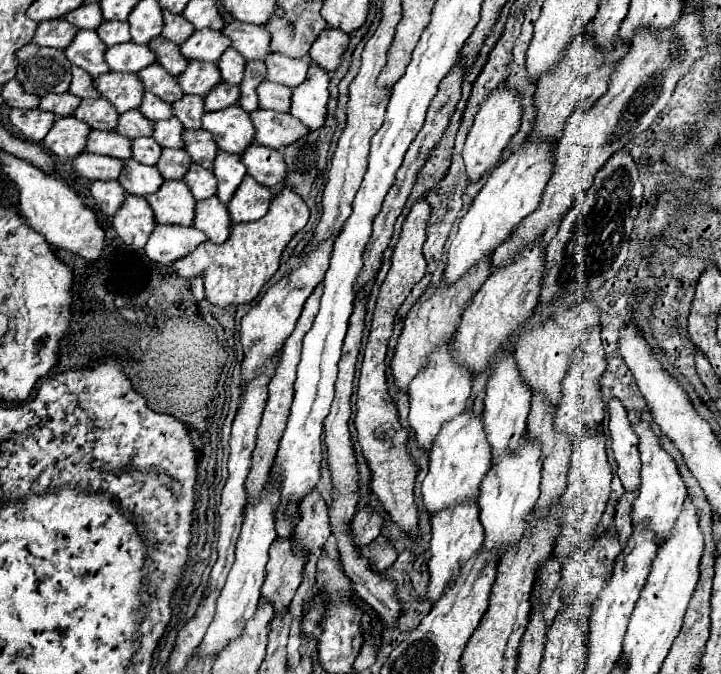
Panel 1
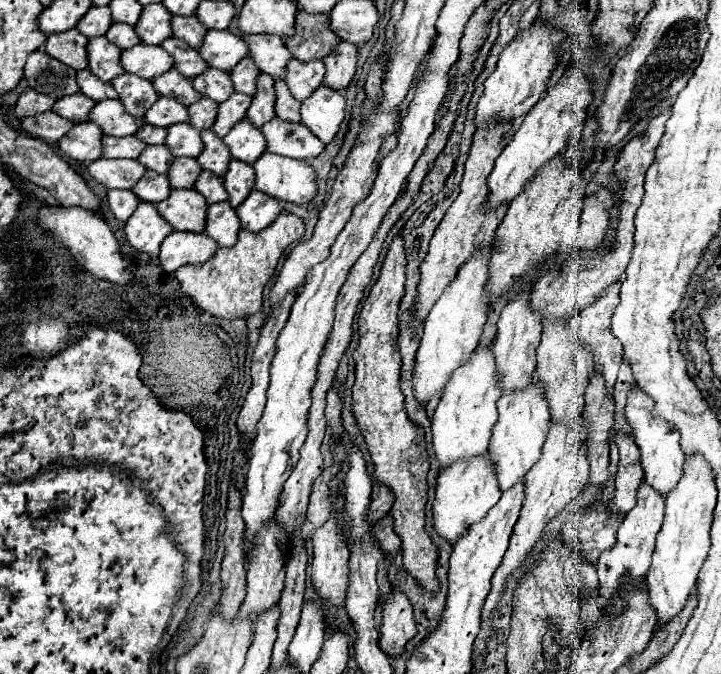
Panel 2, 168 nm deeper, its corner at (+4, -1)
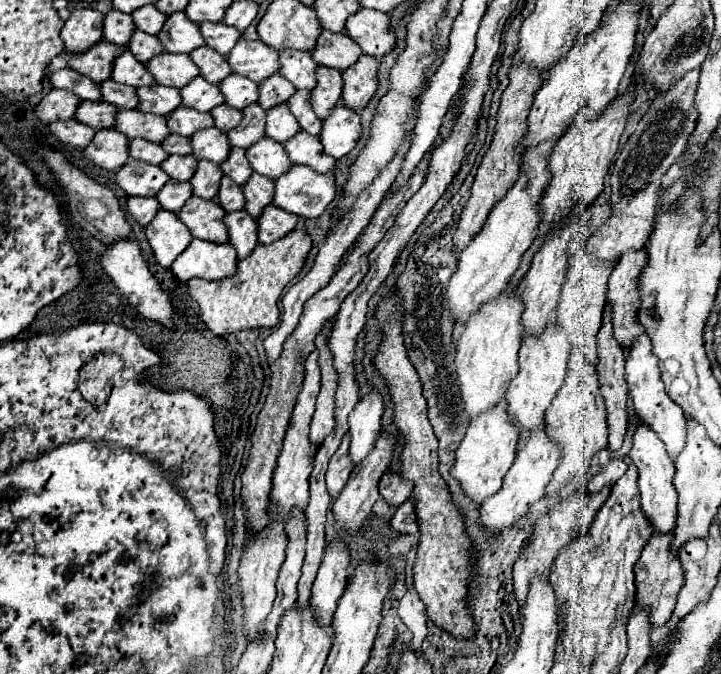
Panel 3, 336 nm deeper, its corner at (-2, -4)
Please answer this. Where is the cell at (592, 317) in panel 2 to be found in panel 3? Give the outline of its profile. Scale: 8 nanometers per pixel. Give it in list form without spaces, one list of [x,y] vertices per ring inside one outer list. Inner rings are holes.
[[[644,248],[628,252],[626,256],[622,256],[622,260],[618,260],[608,278],[606,302],[612,312],[614,338],[624,350],[628,350],[634,344],[634,340],[644,332],[644,328],[634,318],[634,312],[638,310],[640,304],[636,294],[636,284],[644,264],[646,264]]]

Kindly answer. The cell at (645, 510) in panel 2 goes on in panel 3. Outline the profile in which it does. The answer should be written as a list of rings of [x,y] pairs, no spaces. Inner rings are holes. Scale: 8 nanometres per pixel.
[[[640,424],[636,428],[634,434],[634,446],[630,450],[630,458],[638,468],[638,488],[642,494],[642,512],[648,518],[648,522],[654,528],[654,534],[668,534],[674,530],[676,524],[676,490],[672,486],[672,478],[674,478],[674,462],[668,458],[666,448],[662,444],[662,440],[658,440],[658,436],[644,424]]]

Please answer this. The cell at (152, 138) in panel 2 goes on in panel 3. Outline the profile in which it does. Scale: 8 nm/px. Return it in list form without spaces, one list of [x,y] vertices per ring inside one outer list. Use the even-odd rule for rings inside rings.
[[[172,134],[172,136],[166,136],[166,140],[162,140],[160,144],[168,154],[190,154],[190,140],[178,136],[178,134]]]

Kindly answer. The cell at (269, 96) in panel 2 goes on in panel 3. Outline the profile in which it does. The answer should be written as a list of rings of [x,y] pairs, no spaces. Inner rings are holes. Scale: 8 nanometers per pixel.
[[[278,104],[270,110],[266,110],[266,114],[268,114],[268,118],[266,118],[266,136],[276,140],[276,142],[286,142],[288,138],[292,138],[300,130],[296,118],[286,108],[286,104]]]

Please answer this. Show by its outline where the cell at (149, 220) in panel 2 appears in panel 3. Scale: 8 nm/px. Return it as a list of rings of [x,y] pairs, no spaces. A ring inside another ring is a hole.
[[[158,210],[158,216],[146,226],[146,240],[162,268],[170,268],[174,258],[190,244],[190,230],[178,220],[174,212]]]

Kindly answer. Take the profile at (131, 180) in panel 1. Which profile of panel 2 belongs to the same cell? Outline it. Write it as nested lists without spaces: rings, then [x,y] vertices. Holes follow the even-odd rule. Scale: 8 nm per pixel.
[[[148,171],[144,175],[144,179],[140,179],[140,183],[136,185],[134,193],[140,197],[140,201],[148,201],[148,203],[160,203],[166,197],[170,197],[170,181],[166,175],[156,175],[152,171]]]

